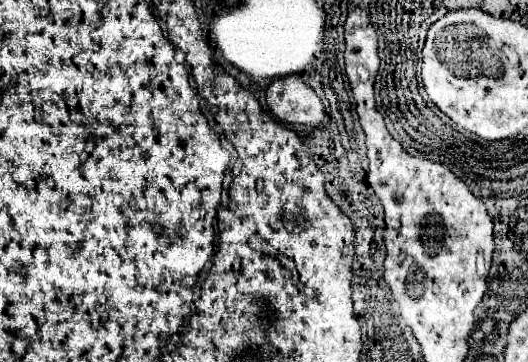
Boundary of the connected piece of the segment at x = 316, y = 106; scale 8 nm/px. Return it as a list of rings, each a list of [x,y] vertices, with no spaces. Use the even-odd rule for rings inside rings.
[[[300,76],[274,80],[266,90],[266,102],[272,114],[286,124],[302,124],[318,128],[326,120],[326,110],[316,92],[302,82]]]

